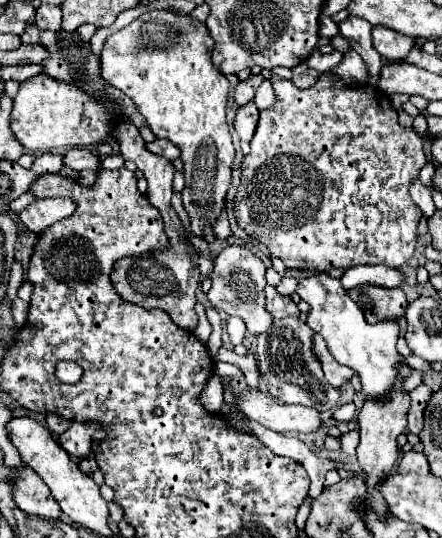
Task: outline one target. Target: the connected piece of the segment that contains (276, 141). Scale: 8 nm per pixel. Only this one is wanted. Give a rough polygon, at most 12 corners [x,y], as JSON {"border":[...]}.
{"border":[[274,76],[234,200],[286,268],[402,268],[426,164],[382,90]]}

